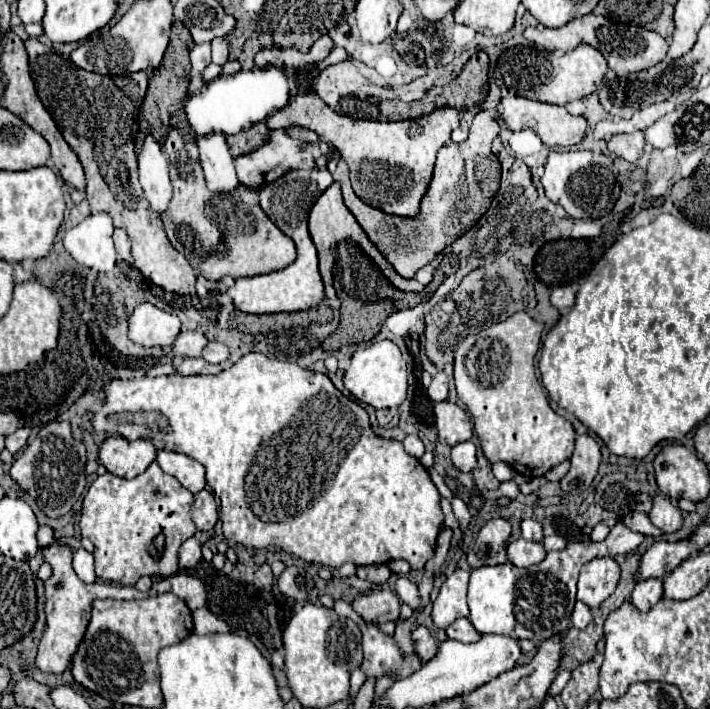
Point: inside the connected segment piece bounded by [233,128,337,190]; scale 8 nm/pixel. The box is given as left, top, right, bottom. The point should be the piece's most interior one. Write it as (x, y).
(280, 153)

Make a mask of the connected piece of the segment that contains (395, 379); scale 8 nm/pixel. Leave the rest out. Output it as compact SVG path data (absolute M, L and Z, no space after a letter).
M391 340L373 342L353 354L343 382L347 390L361 402L371 404L373 408L389 408L395 412L407 396L407 364L401 350Z

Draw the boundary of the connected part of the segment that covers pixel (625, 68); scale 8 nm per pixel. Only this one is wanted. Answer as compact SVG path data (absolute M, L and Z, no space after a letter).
M587 14L581 18L575 18L571 22L567 22L561 28L545 28L545 26L535 26L535 28L527 28L525 30L525 38L543 46L545 50L575 50L575 46L579 44L589 44L593 48L597 48L605 60L609 62L609 68L617 74L617 76L625 76L631 72L639 72L639 70L647 70L655 64L659 64L665 54L667 54L667 40L663 36L659 36L657 32L645 30L641 26L635 24L623 24L623 22L613 22L607 20L603 16L595 16L595 14Z

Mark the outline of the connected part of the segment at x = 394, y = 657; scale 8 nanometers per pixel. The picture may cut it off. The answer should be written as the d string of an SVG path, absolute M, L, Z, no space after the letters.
M367 626L363 630L363 672L367 676L379 678L381 674L393 674L395 678L403 678L403 674L412 674L423 662L413 653L403 657L395 646L393 638L379 632L375 626Z

